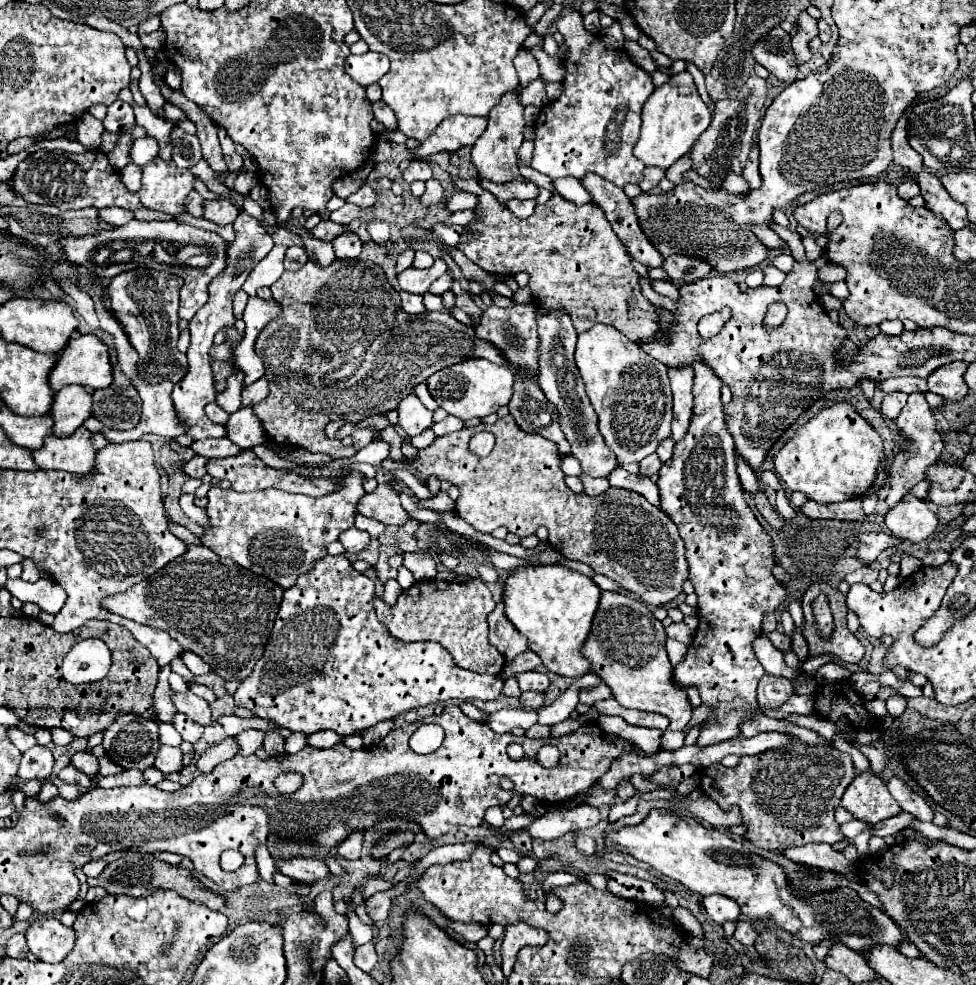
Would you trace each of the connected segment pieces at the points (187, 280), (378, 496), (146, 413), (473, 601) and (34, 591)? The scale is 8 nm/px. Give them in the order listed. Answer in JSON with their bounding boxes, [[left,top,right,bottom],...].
[[60,221,228,321],[358,483,410,525],[84,377,184,443],[374,579,504,675],[6,577,66,615]]

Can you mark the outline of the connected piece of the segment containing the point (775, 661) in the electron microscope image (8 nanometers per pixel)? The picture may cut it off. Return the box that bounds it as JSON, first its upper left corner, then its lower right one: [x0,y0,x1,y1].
[752,635,806,681]

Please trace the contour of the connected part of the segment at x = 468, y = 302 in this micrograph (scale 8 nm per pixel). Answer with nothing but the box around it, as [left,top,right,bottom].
[452,283,484,327]

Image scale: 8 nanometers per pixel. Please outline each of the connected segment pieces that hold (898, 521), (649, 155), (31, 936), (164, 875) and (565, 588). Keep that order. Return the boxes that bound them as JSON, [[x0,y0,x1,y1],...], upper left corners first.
[[884,495,938,543],[634,71,710,169],[26,917,74,963],[88,853,224,909],[504,565,600,677]]

